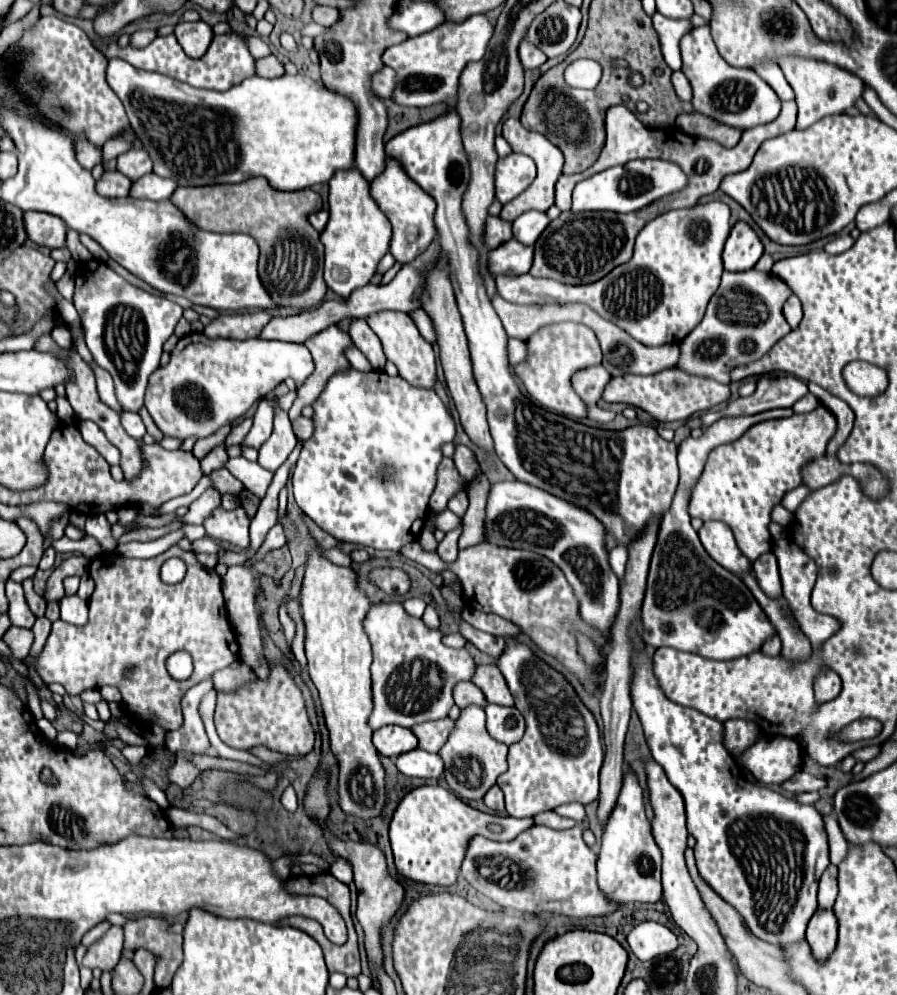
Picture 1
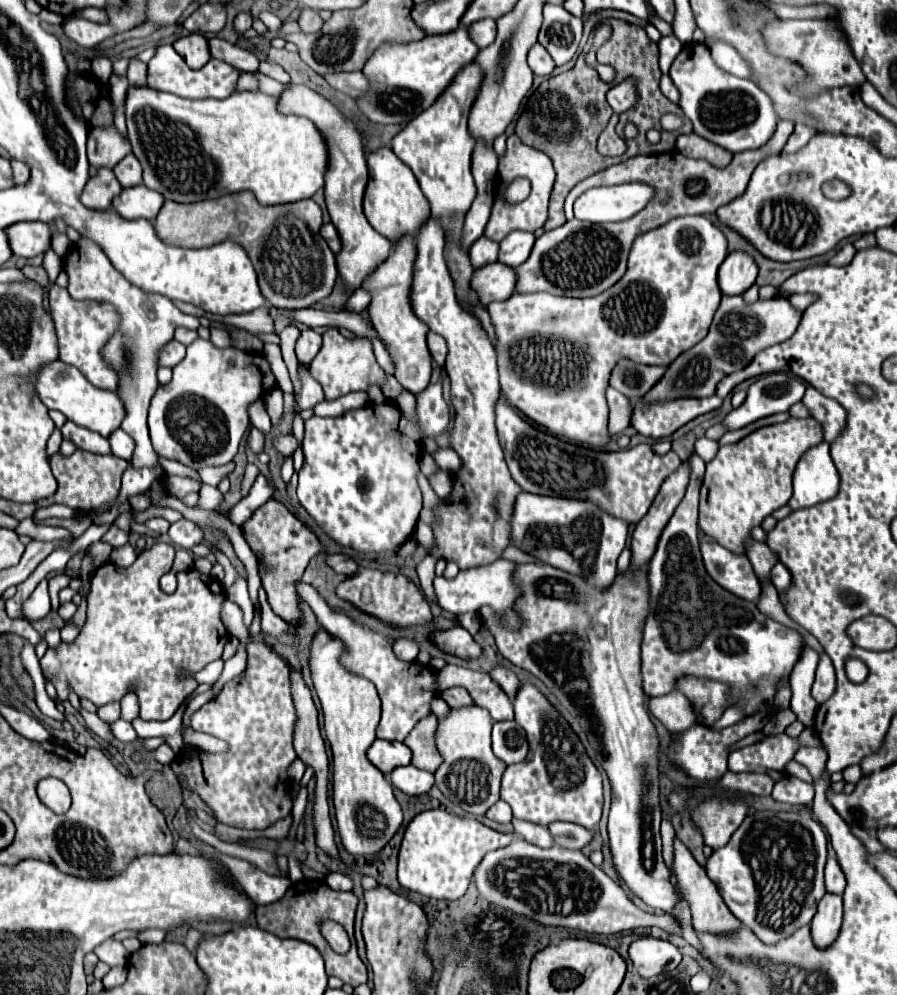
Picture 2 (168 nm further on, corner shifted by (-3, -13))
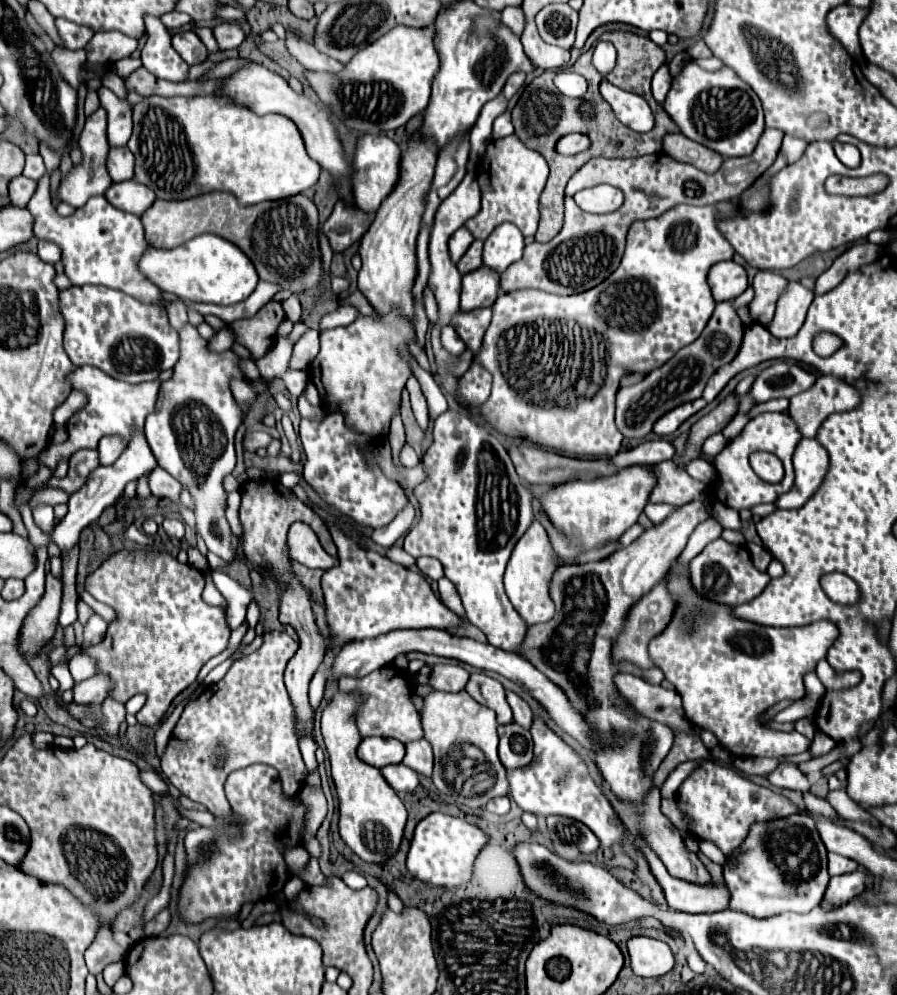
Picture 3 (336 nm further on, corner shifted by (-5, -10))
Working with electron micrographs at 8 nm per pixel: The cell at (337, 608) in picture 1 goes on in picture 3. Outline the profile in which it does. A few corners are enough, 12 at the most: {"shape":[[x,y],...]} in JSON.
{"shape":[[337,691],[321,733],[343,841],[367,863],[401,845],[407,809],[357,757],[357,695]]}

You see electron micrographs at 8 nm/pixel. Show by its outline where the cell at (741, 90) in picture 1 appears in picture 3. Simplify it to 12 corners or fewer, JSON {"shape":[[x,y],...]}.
{"shape":[[687,63],[663,107],[685,137],[749,155],[761,101],[729,67]]}

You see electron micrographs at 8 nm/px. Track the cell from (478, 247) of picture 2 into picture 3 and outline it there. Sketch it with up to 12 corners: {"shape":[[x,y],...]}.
{"shape":[[473,241],[457,269],[467,275],[481,267],[481,241]]}

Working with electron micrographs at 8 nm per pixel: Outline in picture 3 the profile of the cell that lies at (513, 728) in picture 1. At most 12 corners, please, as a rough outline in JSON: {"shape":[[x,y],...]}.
{"shape":[[499,727],[499,759],[507,771],[533,759],[531,733]]}

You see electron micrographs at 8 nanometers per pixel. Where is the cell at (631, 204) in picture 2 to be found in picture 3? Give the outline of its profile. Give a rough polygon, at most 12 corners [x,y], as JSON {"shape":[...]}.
{"shape":[[611,185],[581,189],[577,205],[589,213],[611,213],[623,205]]}

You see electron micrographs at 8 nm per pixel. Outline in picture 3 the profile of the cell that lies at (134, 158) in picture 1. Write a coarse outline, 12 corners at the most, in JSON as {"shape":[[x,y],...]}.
{"shape":[[127,147],[109,149],[107,173],[115,183],[133,179]]}

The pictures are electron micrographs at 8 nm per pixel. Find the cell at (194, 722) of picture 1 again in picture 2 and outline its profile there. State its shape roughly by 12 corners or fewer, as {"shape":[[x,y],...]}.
{"shape":[[215,660],[199,672],[213,686],[221,678],[223,660]]}

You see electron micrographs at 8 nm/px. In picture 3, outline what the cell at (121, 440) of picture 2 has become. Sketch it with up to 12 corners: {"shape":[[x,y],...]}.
{"shape":[[103,437],[97,453],[101,465],[111,465],[119,459],[125,443],[117,437]]}

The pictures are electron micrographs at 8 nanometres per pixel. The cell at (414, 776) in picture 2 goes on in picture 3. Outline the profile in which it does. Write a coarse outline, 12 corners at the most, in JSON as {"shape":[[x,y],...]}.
{"shape":[[407,765],[381,767],[383,779],[399,793],[419,785]]}

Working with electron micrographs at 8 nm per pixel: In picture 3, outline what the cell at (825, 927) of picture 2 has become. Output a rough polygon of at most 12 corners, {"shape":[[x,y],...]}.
{"shape":[[863,869],[831,877],[825,909],[851,901],[867,885]]}

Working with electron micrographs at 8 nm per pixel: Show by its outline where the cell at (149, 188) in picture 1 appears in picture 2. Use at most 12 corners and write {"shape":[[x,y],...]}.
{"shape":[[139,184],[115,198],[123,218],[153,220],[163,194]]}

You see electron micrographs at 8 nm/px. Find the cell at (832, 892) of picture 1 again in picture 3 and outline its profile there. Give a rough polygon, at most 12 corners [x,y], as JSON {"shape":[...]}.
{"shape":[[829,853],[831,877],[859,869],[857,861]]}

